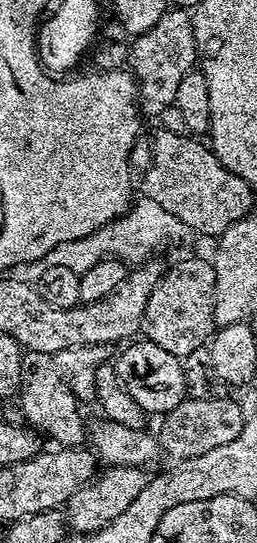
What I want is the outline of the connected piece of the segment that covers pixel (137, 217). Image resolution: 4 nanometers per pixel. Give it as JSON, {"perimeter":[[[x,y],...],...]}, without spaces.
{"perimeter":[[[141,197],[119,218],[102,225],[81,240],[67,240],[59,244],[45,259],[48,264],[66,267],[78,274],[89,271],[90,267],[107,257],[116,257],[128,265],[139,265],[159,251],[159,237],[175,237],[178,242],[182,242],[188,233],[187,226],[177,219],[177,215],[169,215],[169,211],[165,211],[165,207],[159,203]]]}

